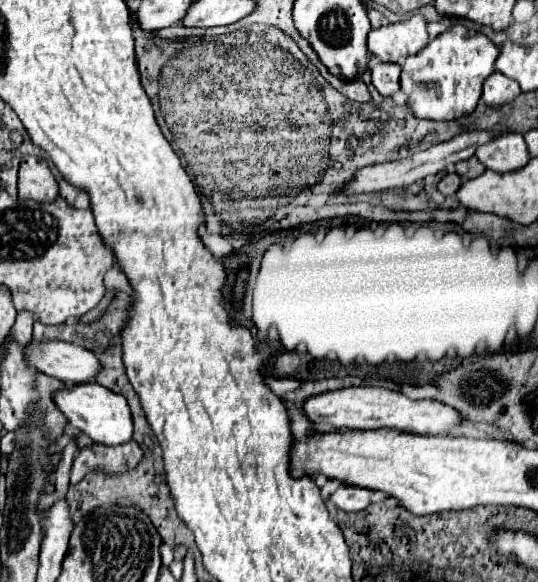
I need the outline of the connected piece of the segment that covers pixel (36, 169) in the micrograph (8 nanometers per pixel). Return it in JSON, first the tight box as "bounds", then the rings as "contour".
{"bounds":[19,156,59,202],"contour":[[[27,156],[19,168],[19,200],[55,202],[59,196],[57,182],[43,158]]]}

